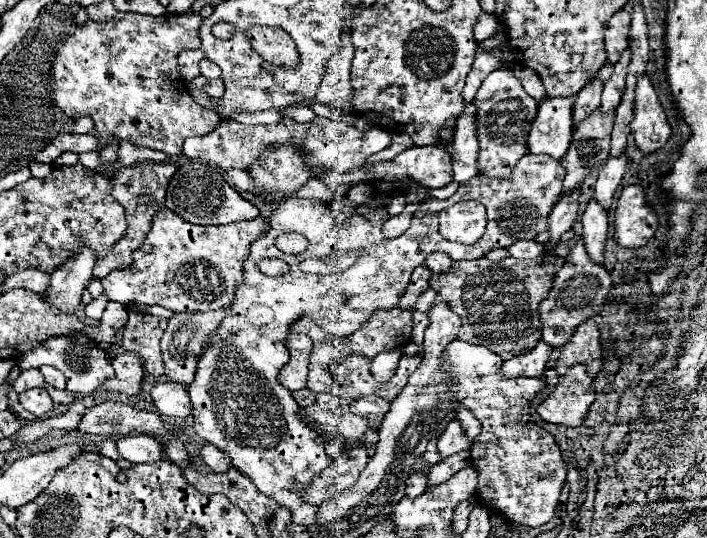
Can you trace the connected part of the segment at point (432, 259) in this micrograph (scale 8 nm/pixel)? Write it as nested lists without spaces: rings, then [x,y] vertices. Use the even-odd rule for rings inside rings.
[[[435,252],[435,254],[431,254],[431,256],[425,260],[425,266],[427,266],[431,272],[445,272],[445,270],[449,270],[451,264],[453,264],[453,260],[451,260],[447,254],[441,254],[441,252]]]

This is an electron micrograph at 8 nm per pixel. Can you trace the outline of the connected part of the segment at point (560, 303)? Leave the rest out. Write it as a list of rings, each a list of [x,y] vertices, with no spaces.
[[[575,236],[577,242],[571,248],[569,256],[565,258],[565,264],[557,270],[553,276],[553,286],[547,294],[547,298],[539,306],[539,318],[541,318],[541,340],[549,344],[551,348],[561,348],[567,340],[569,334],[587,318],[595,316],[607,298],[611,278],[609,272],[601,264],[593,264],[587,250],[583,236]]]

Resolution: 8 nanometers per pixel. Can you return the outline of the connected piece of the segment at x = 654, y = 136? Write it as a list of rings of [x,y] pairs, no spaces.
[[[645,74],[637,76],[635,84],[635,108],[631,120],[631,132],[643,154],[659,150],[671,136],[671,126],[659,104],[659,98]]]

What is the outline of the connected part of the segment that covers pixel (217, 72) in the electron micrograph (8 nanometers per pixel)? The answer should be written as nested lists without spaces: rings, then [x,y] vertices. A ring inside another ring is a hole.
[[[203,59],[200,62],[201,74],[206,78],[219,78],[221,76],[221,68],[215,64],[215,62],[211,62],[211,60]]]

